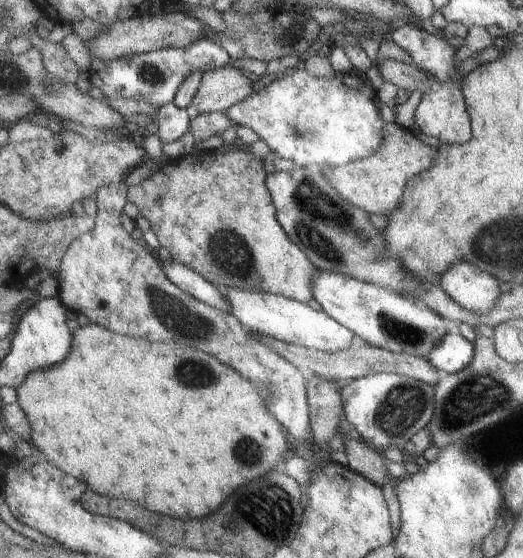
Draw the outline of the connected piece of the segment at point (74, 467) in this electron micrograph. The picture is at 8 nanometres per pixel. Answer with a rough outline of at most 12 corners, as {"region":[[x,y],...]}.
{"region":[[74,330],[32,450],[184,520],[292,456],[258,382]]}

